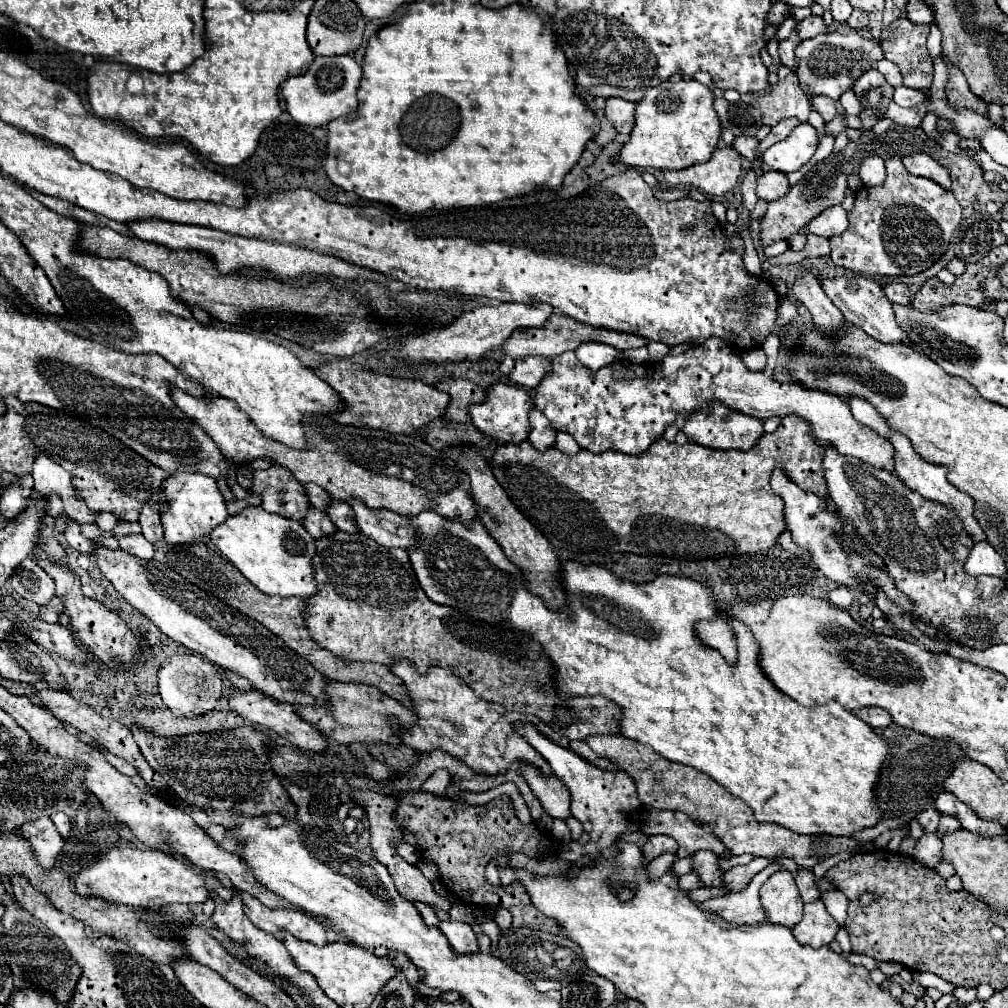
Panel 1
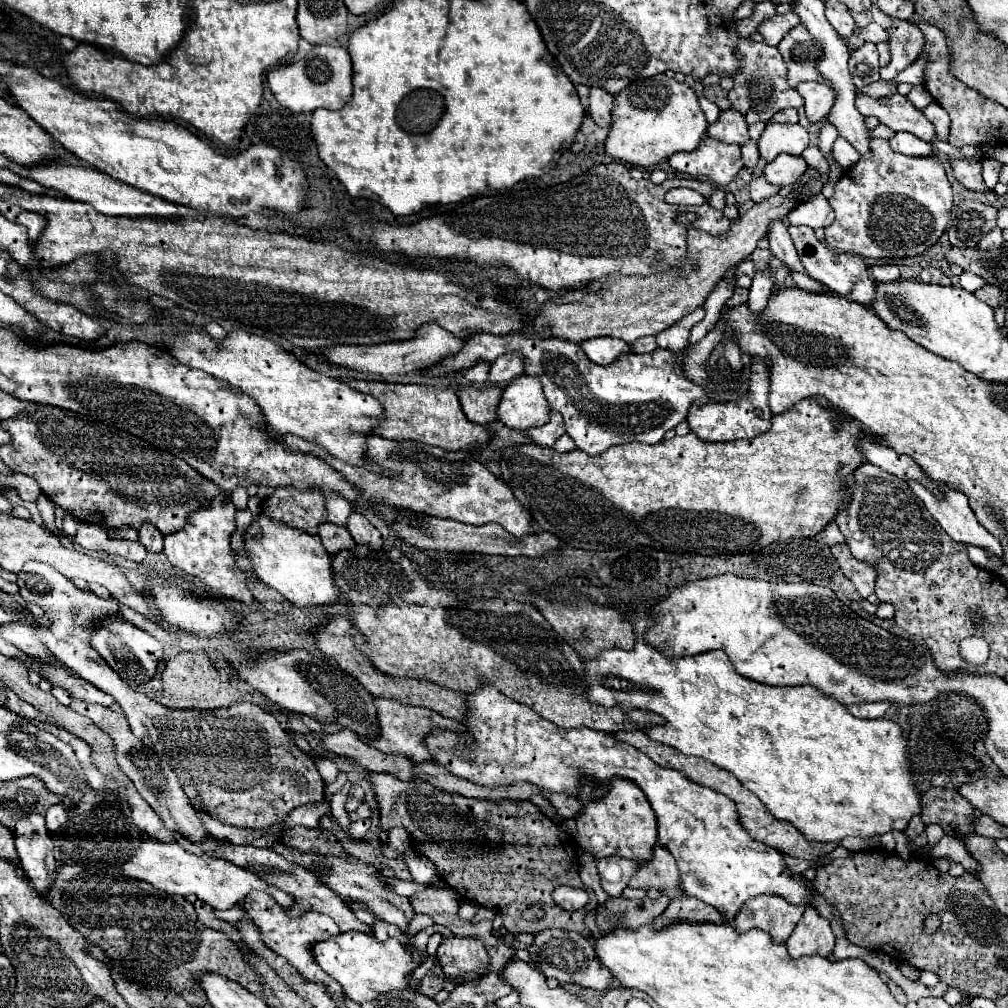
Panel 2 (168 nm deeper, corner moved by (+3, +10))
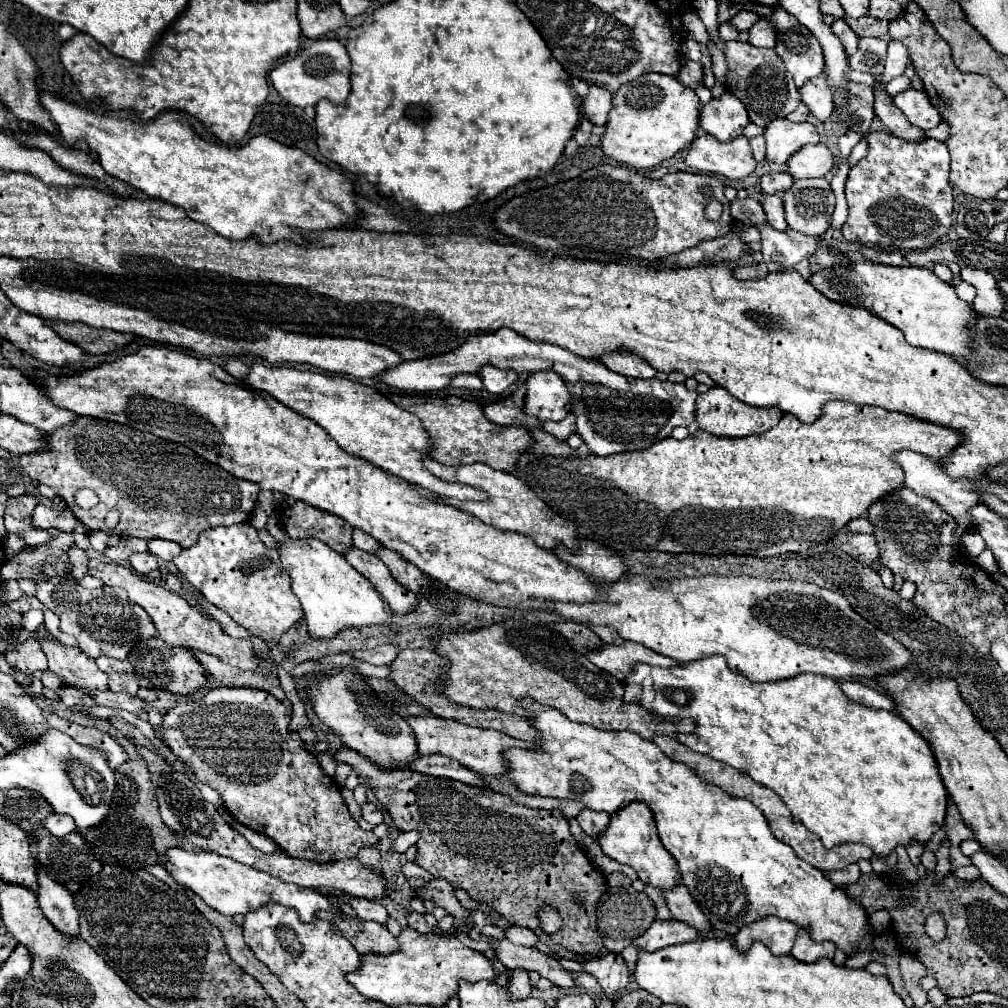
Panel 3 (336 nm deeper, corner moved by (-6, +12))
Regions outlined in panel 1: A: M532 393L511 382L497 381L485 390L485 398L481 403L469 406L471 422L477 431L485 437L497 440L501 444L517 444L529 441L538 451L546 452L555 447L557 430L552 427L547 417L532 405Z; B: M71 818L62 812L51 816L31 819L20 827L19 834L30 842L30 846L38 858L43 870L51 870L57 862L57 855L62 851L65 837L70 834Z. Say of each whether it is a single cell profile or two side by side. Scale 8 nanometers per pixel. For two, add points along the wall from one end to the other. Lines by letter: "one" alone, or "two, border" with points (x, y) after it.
A: two, border (533, 406), (528, 412), (527, 417), (530, 425), (527, 439)
B: two, border (50, 816), (49, 818), (55, 828), (64, 838)

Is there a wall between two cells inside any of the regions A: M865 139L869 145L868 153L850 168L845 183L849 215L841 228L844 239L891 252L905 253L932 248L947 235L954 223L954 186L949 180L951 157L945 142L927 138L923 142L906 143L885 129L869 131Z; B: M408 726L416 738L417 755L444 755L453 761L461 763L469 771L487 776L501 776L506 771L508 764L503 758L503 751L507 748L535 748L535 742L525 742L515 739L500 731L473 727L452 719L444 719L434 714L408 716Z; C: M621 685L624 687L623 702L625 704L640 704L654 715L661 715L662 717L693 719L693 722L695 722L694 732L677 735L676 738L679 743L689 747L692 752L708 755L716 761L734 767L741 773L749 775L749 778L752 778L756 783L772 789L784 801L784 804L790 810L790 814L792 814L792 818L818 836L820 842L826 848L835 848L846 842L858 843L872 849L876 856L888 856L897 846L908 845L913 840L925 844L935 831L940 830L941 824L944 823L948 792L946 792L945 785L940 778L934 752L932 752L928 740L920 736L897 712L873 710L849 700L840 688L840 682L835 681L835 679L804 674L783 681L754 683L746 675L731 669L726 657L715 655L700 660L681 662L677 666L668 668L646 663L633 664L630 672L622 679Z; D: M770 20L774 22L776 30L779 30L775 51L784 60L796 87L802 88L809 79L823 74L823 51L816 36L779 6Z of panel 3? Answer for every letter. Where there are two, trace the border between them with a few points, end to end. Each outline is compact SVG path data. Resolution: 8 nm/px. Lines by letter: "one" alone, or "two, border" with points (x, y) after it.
A: one
B: one
C: one
D: one

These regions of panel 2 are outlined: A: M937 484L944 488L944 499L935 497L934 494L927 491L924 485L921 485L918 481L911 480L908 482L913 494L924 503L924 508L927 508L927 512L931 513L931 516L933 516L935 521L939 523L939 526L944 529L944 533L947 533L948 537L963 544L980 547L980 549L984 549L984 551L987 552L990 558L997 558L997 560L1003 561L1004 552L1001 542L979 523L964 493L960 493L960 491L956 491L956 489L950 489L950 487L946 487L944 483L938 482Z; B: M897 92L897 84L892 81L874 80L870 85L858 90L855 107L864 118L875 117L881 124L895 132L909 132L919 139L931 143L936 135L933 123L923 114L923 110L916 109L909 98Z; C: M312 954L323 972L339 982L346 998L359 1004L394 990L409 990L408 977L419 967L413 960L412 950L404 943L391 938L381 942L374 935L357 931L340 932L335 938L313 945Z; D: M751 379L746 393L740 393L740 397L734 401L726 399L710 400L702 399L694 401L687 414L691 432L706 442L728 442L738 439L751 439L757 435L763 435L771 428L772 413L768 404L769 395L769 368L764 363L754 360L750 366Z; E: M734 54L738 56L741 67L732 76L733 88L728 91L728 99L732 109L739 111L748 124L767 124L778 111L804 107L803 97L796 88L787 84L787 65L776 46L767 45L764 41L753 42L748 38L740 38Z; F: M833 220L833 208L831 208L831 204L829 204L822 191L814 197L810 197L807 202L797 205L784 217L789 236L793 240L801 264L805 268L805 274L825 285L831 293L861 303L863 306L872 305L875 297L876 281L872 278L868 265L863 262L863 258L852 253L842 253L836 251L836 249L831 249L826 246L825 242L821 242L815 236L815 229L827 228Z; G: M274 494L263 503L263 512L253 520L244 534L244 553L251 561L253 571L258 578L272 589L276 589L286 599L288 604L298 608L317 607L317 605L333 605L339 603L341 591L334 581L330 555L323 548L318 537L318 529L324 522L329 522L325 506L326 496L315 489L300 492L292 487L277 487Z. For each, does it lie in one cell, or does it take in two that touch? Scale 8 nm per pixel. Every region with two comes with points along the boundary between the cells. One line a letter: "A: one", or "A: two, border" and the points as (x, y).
A: one
B: two, border (896, 93), (893, 92), (880, 97), (858, 94)
C: one
D: one
E: one
F: two, border (787, 225), (806, 225), (813, 230)
G: two, border (262, 514), (290, 525), (317, 536)

